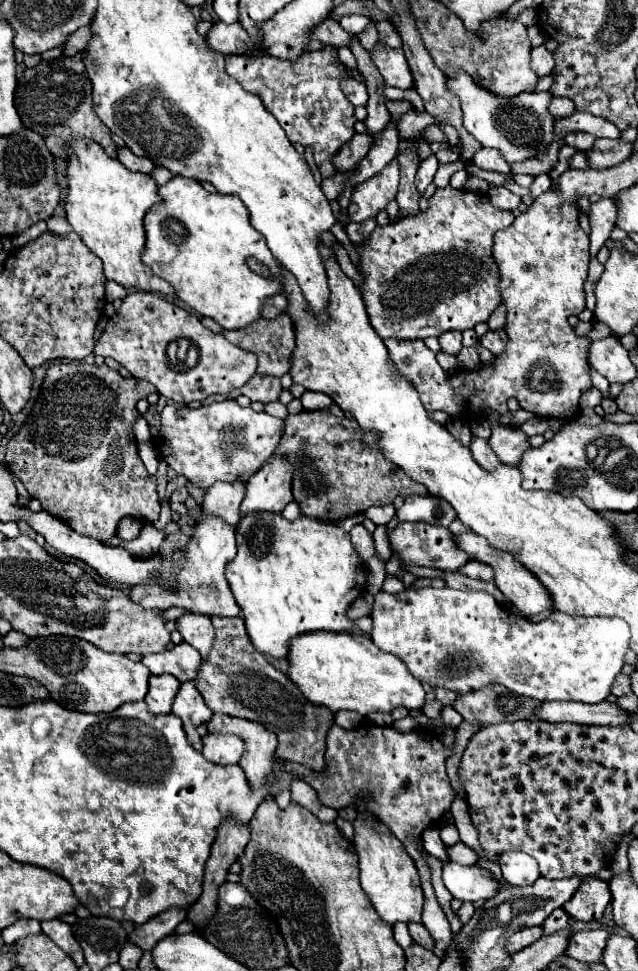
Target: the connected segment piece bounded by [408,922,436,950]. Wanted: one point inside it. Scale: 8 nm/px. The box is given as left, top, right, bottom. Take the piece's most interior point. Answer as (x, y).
(421, 936)

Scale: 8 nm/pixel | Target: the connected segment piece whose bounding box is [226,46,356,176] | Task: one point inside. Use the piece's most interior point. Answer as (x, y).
(304, 95)

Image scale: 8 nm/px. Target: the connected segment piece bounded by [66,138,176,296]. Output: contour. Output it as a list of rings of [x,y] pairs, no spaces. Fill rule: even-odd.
[[[88,138],[72,140],[66,172],[66,218],[90,252],[102,258],[106,278],[122,284],[124,288],[138,288],[142,292],[156,292],[160,296],[176,296],[174,286],[164,278],[158,278],[150,266],[142,262],[142,250],[146,244],[144,216],[156,202],[162,200],[154,178],[126,170],[126,166],[114,158],[108,158],[104,148]]]

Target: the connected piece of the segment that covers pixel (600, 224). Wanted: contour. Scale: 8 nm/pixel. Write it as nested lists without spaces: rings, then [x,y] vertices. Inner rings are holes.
[[[614,196],[610,198],[600,198],[590,206],[588,218],[590,218],[590,254],[596,256],[598,250],[604,246],[604,242],[610,238],[610,232],[614,228],[618,214],[618,202]]]

